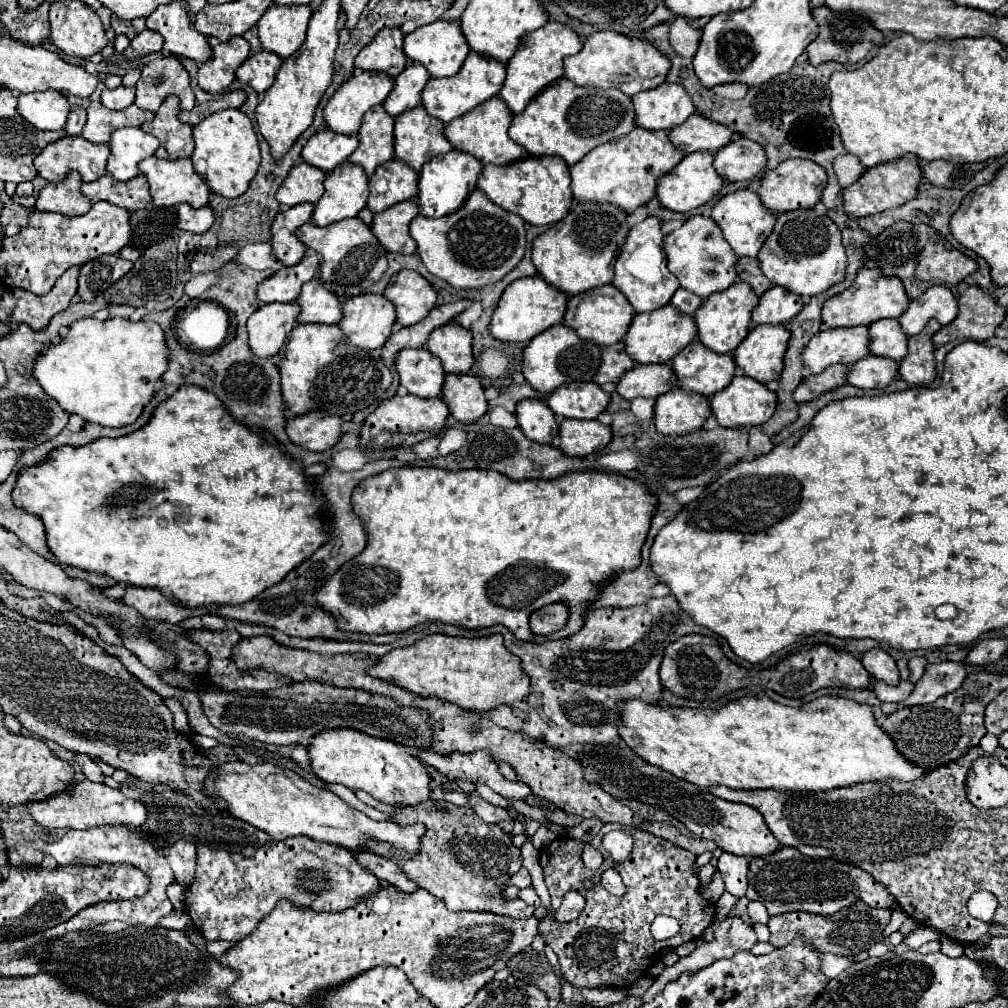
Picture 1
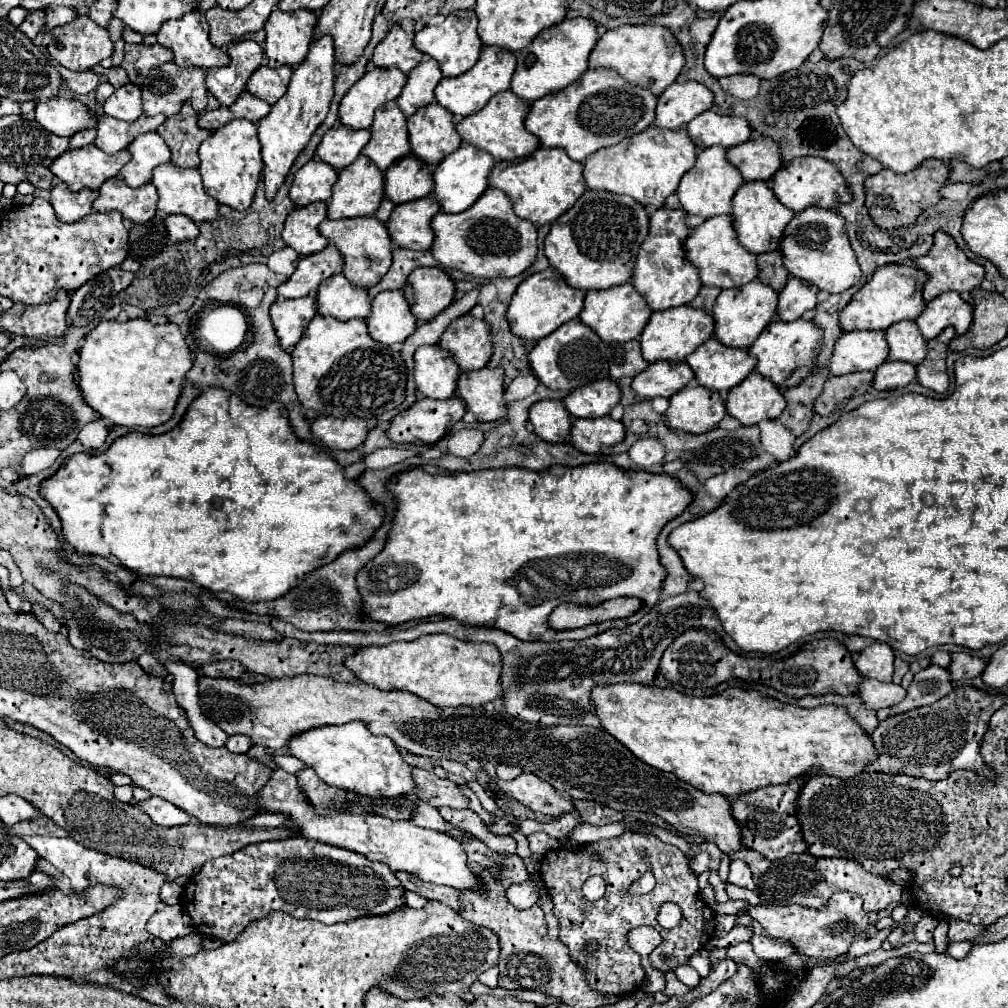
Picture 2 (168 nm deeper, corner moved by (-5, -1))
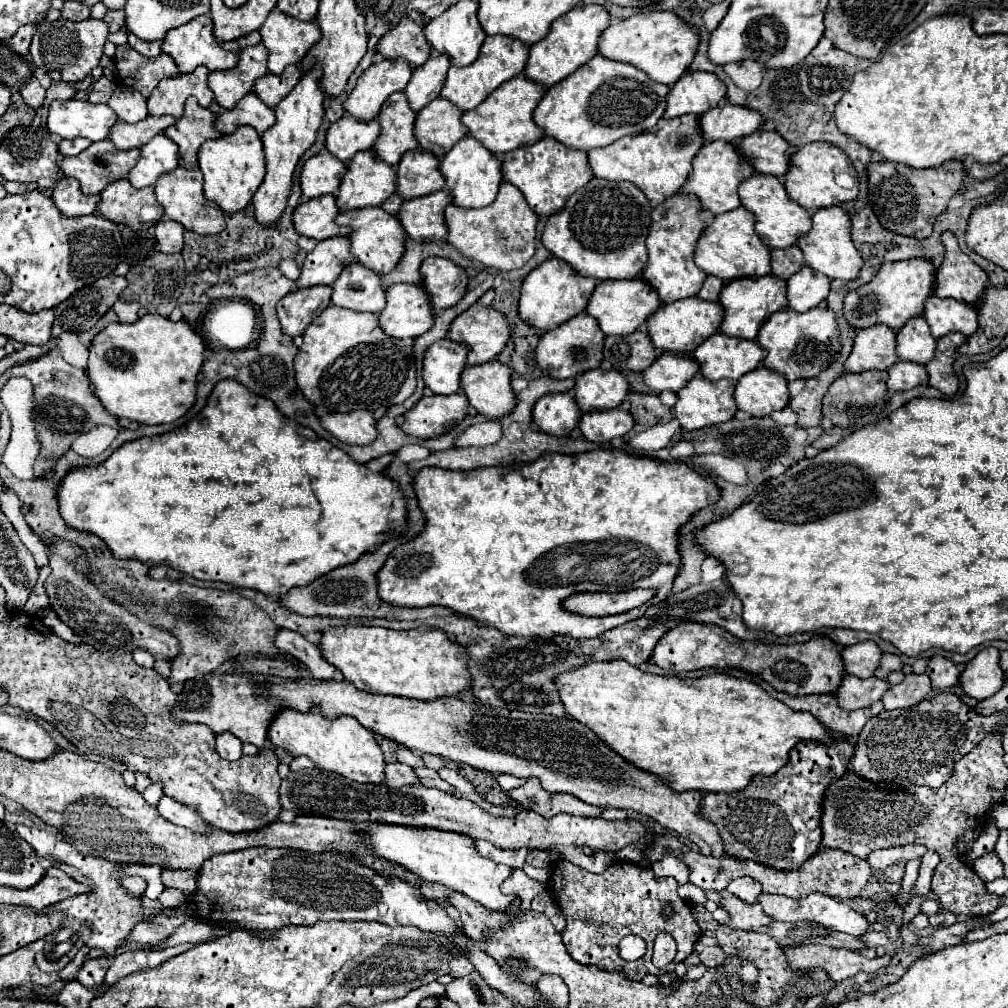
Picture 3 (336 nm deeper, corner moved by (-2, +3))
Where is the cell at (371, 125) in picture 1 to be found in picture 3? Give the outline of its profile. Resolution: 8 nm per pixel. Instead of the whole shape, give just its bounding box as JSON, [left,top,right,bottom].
[373,92,417,166]

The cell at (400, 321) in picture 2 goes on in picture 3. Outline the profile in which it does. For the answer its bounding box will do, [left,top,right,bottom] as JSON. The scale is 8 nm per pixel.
[377,284,433,338]

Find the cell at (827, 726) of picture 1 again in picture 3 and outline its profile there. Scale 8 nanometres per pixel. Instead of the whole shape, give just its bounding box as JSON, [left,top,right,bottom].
[557,660,835,792]

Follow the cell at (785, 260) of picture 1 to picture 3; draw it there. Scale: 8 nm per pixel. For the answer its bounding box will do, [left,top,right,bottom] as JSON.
[797,206,863,282]

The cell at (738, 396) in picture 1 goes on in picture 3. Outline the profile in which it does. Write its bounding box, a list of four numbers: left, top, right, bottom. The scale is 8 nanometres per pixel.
[735,366,789,416]

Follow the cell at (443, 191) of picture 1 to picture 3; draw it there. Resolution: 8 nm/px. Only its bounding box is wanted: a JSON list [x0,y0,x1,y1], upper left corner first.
[439,136,501,208]

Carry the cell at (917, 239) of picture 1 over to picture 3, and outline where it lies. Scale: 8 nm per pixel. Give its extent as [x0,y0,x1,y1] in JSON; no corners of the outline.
[935,232,987,304]

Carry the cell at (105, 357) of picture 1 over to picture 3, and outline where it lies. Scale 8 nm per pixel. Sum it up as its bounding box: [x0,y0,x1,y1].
[87,314,203,424]

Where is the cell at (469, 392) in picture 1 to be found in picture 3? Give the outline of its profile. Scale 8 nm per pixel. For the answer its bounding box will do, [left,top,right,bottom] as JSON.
[461,360,515,420]

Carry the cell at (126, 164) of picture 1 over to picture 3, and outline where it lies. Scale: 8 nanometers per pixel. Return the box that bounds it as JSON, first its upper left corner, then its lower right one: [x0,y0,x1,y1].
[129,134,177,188]

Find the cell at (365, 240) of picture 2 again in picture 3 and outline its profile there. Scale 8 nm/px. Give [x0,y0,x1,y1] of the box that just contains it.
[335,206,405,274]

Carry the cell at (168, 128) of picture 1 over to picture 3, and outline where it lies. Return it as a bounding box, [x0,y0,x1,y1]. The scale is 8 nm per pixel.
[163,98,221,170]

